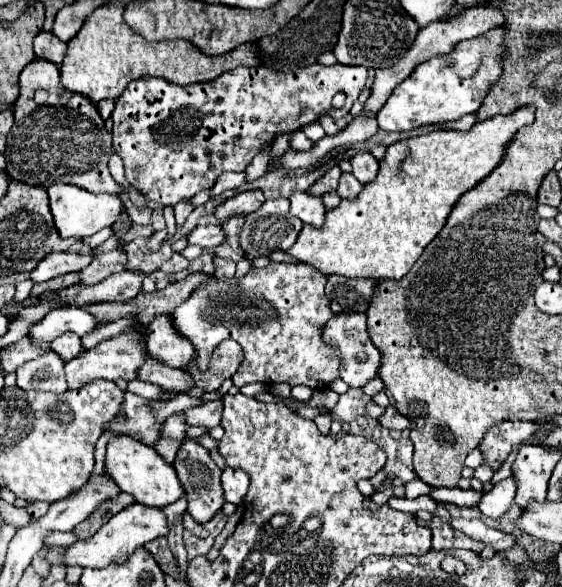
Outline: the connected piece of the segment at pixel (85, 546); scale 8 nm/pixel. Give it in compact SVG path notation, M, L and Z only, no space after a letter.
M132 503L128 509L116 513L108 523L104 523L96 535L90 539L78 541L78 545L72 545L64 553L64 565L80 565L80 567L106 567L112 561L126 561L126 557L136 549L142 547L144 543L156 539L156 537L166 537L170 531L166 515L158 507L148 507L142 503Z

